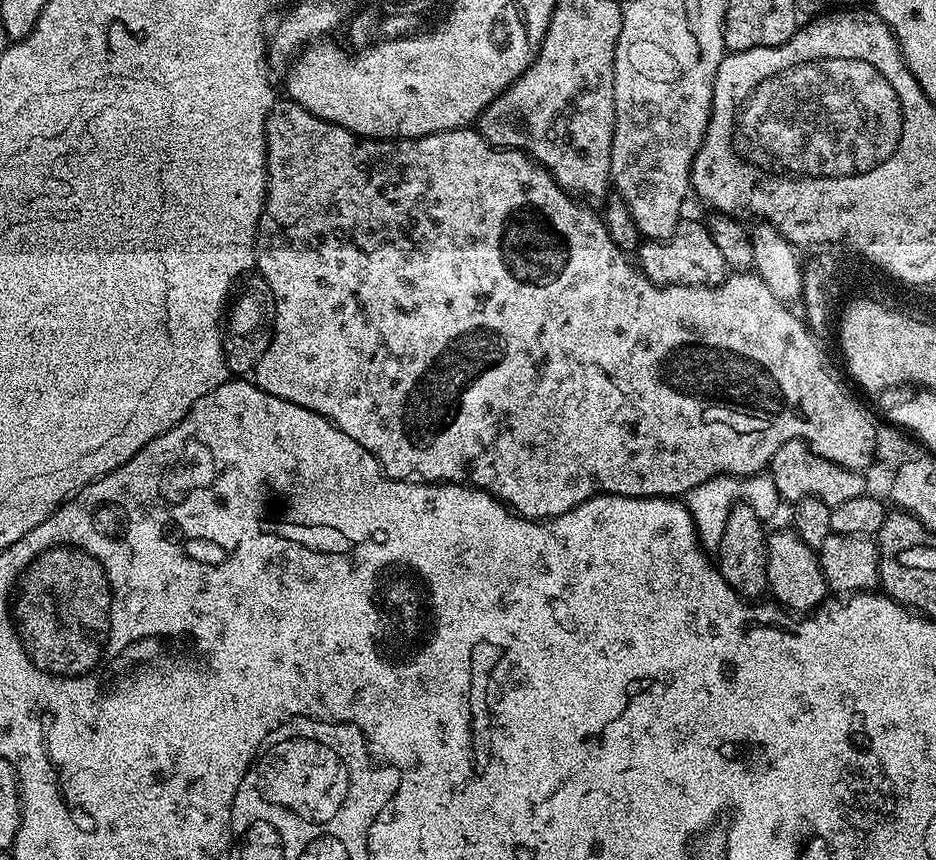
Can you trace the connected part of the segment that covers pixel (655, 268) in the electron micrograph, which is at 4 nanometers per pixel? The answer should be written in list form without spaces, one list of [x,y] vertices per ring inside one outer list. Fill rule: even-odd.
[[[685,219],[676,234],[667,242],[644,242],[638,251],[638,264],[644,276],[656,284],[681,284],[682,286],[706,286],[721,284],[730,269],[718,250],[707,223],[699,224],[696,220]]]

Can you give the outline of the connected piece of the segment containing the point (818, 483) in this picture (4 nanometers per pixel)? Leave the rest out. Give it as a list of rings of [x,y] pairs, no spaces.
[[[799,438],[782,442],[782,446],[778,446],[770,465],[770,475],[778,486],[781,501],[784,502],[795,502],[813,496],[833,508],[849,498],[858,498],[869,491],[867,475],[864,472],[855,472],[822,458],[814,449],[808,447],[806,441]]]

